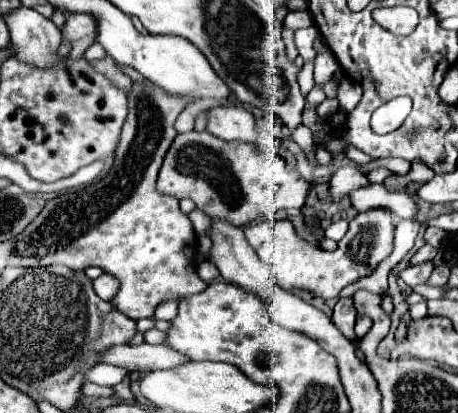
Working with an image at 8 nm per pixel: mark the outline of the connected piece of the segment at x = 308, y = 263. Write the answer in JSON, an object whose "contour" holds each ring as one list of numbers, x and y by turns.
{"contour":[[381,209,359,213,349,223,349,231,339,241,339,247,331,253,317,249,311,243,299,239,287,217,263,221,257,225,247,225,245,235,251,237,257,257,261,259,263,265,267,265,271,269,271,275,277,279,277,283,283,289,297,287,297,289,313,291,325,299,333,299,333,297,339,297,339,293,345,285,371,273,375,269,375,265,391,253,393,221,391,221,391,213,381,211]]}

